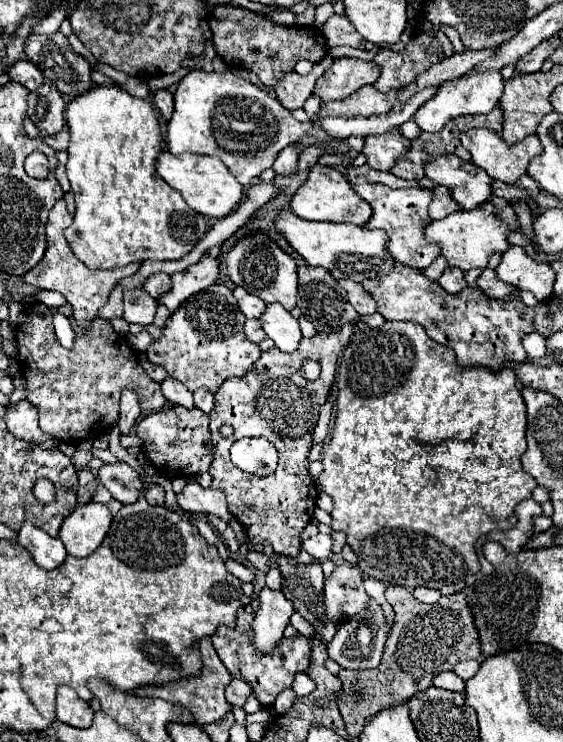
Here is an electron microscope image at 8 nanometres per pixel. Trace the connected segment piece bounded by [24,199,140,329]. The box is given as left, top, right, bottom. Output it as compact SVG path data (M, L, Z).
M64 199L56 201L56 205L54 205L52 211L50 211L48 223L46 223L48 247L46 247L44 259L24 275L24 281L26 281L28 285L38 287L38 289L60 291L60 293L68 299L68 303L72 305L72 309L74 309L74 319L78 321L78 325L82 325L82 327L88 329L88 327L90 327L90 321L96 317L96 311L98 311L102 305L106 305L108 295L110 295L112 289L118 285L118 281L124 279L124 277L134 275L134 273L140 269L140 263L130 263L130 265L126 265L126 267L110 269L110 271L88 269L84 263L80 263L80 259L70 251L70 245L66 243L64 229L70 227L70 223L72 223L72 215L68 213Z

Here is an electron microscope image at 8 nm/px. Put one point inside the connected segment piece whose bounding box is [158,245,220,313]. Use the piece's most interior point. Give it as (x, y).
(201, 275)

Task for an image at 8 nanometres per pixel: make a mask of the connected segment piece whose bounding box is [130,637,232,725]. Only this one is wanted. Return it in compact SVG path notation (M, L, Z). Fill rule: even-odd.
M204 637L200 641L198 649L200 649L200 655L202 655L202 671L198 675L182 677L182 679L176 679L176 681L170 681L170 683L164 683L164 685L142 685L142 687L136 687L130 693L136 695L136 697L160 697L160 699L178 703L192 713L192 717L198 725L216 723L216 721L224 719L224 715L228 711L232 711L230 703L226 703L226 697L224 697L224 689L230 683L232 675L230 675L230 671L226 671L226 667L222 667L222 663L220 663L214 647L212 647L210 637Z

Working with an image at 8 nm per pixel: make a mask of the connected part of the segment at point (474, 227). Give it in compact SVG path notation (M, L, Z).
M484 203L484 207L476 207L470 211L456 211L440 221L430 221L426 227L426 239L430 243L438 243L442 247L442 255L448 257L450 267L460 267L462 271L468 269L486 269L488 259L494 253L504 253L510 249L508 235L516 229L504 221L498 213L492 213L492 203Z

